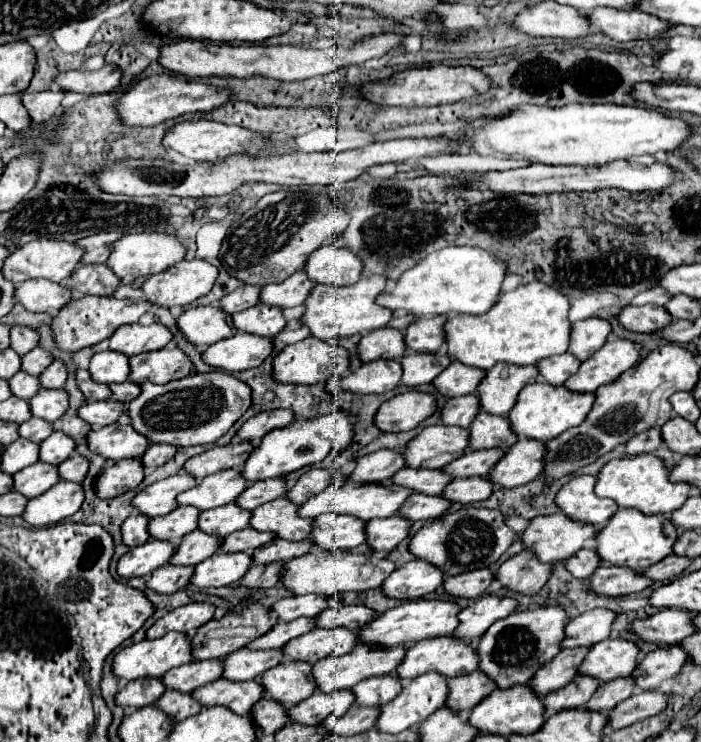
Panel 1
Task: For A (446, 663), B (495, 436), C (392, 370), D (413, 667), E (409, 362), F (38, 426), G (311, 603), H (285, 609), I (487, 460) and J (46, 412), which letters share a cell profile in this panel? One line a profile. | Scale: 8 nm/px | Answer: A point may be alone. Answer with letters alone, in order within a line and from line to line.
A D
B
C
E
F
G H
I
J

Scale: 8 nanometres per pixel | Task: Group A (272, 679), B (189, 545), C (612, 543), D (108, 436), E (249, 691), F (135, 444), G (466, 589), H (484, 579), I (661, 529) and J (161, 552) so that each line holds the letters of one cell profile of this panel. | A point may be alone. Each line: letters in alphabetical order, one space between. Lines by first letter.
A
B
C I
D F
E
G H
J

